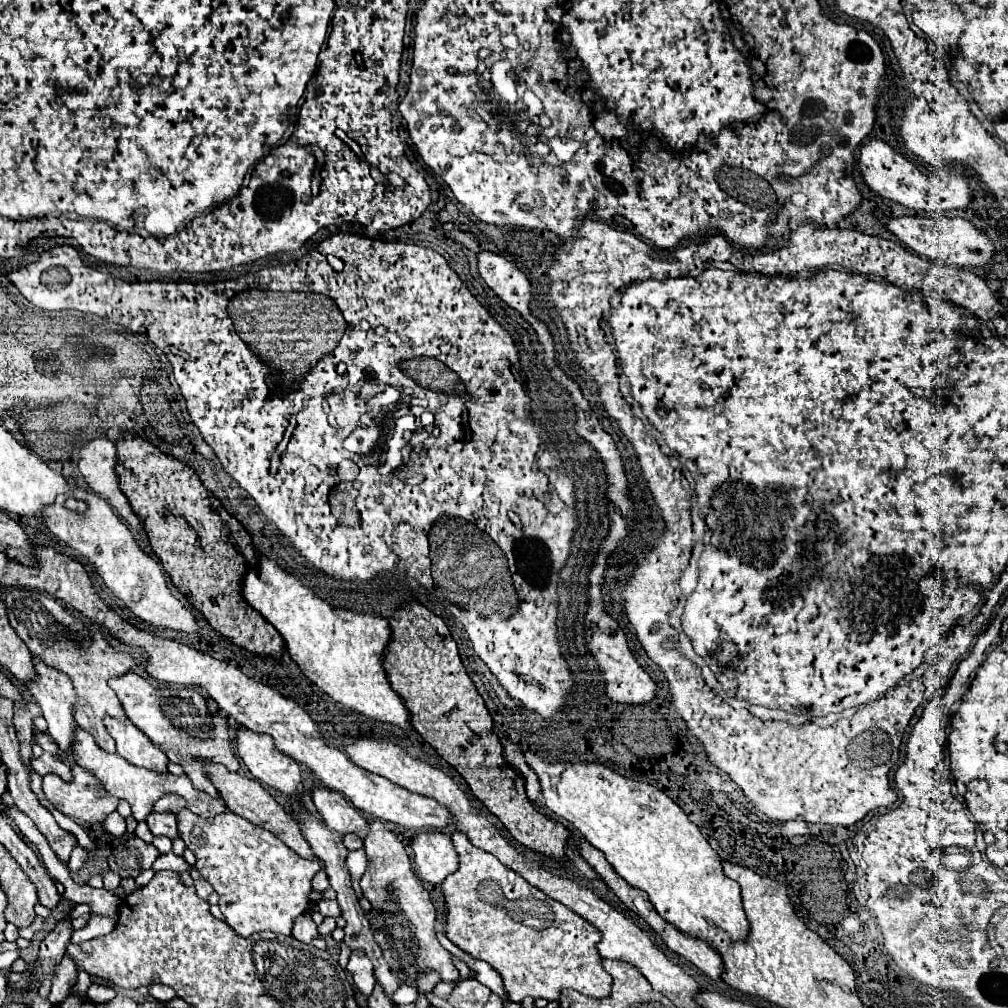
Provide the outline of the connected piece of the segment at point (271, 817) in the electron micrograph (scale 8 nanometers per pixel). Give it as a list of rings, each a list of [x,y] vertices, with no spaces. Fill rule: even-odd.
[[[203,762],[205,766],[205,774],[209,776],[209,780],[213,782],[213,786],[217,788],[217,792],[221,794],[221,798],[227,802],[229,810],[233,810],[235,814],[241,814],[245,820],[273,832],[283,844],[287,844],[293,852],[297,852],[301,858],[315,858],[313,856],[313,850],[309,848],[307,840],[303,838],[301,830],[299,830],[299,824],[295,822],[295,818],[283,810],[283,806],[279,806],[275,802],[275,798],[255,780],[251,780],[249,776],[245,774],[237,774],[237,772],[229,772],[225,766],[221,764],[213,764],[213,762]]]

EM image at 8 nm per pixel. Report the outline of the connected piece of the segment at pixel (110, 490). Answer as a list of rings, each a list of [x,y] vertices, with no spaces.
[[[95,438],[79,452],[79,472],[93,492],[105,498],[111,508],[137,532],[143,532],[141,518],[137,518],[119,490],[119,480],[115,474],[115,446],[109,446],[109,440]]]

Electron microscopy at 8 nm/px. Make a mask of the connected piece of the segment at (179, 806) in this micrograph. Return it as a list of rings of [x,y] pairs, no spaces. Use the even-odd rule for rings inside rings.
[[[163,796],[159,802],[155,802],[155,806],[153,806],[153,810],[155,812],[173,812],[173,814],[177,814],[179,810],[183,810],[185,808],[185,800],[183,798],[177,798],[177,796]]]

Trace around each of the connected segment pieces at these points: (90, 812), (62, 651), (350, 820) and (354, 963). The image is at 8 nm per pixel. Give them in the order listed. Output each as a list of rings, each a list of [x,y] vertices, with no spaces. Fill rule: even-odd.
[[[71,766],[73,774],[75,774],[75,780],[71,784],[63,782],[59,776],[55,774],[47,774],[43,776],[43,794],[45,798],[53,804],[53,808],[57,808],[59,812],[63,812],[65,816],[73,818],[75,822],[81,822],[81,824],[89,824],[89,826],[99,826],[105,822],[105,818],[117,810],[117,804],[119,800],[113,798],[113,796],[107,796],[103,794],[99,788],[97,788],[97,780],[93,778],[93,774],[81,770],[79,766]]]
[[[11,588],[5,596],[5,608],[13,630],[27,644],[31,654],[41,656],[45,662],[49,662],[49,666],[65,672],[71,678],[77,694],[77,700],[73,704],[75,722],[95,738],[99,748],[103,748],[105,752],[115,752],[115,742],[107,734],[103,718],[107,714],[115,718],[125,718],[125,712],[121,710],[119,698],[107,686],[107,680],[129,672],[131,666],[139,664],[137,656],[129,650],[111,648],[107,644],[107,632],[101,626],[93,624],[91,620],[85,622],[85,618],[81,616],[75,618],[57,600],[37,590]]]
[[[313,786],[311,800],[331,830],[337,830],[341,834],[353,832],[353,834],[365,838],[365,834],[367,834],[365,816],[351,802],[347,802],[341,794],[337,794],[325,786]]]
[[[353,952],[351,958],[349,958],[349,964],[347,964],[347,970],[351,972],[357,988],[369,996],[373,992],[373,986],[375,986],[375,974],[373,974],[373,964],[371,960],[365,956],[365,952]]]

